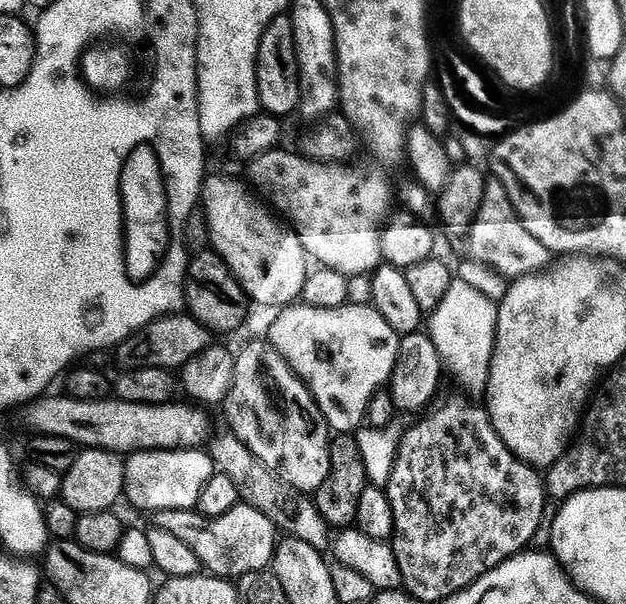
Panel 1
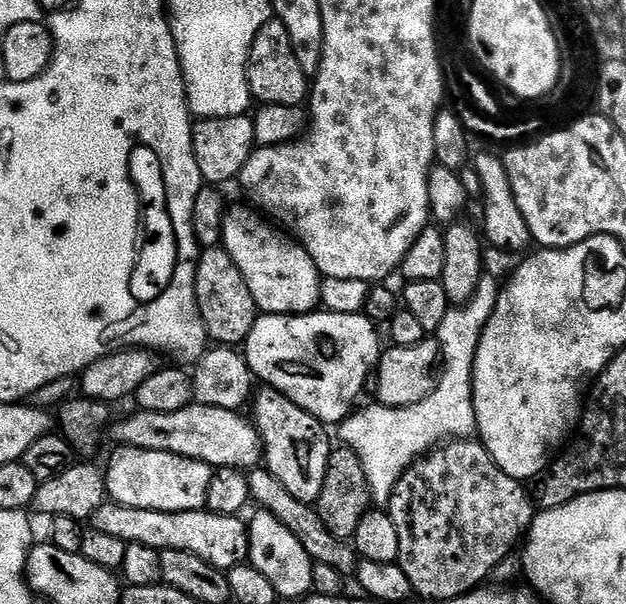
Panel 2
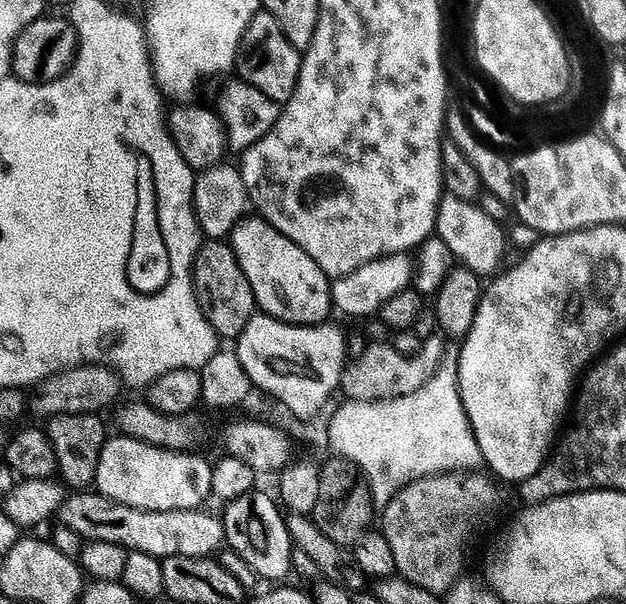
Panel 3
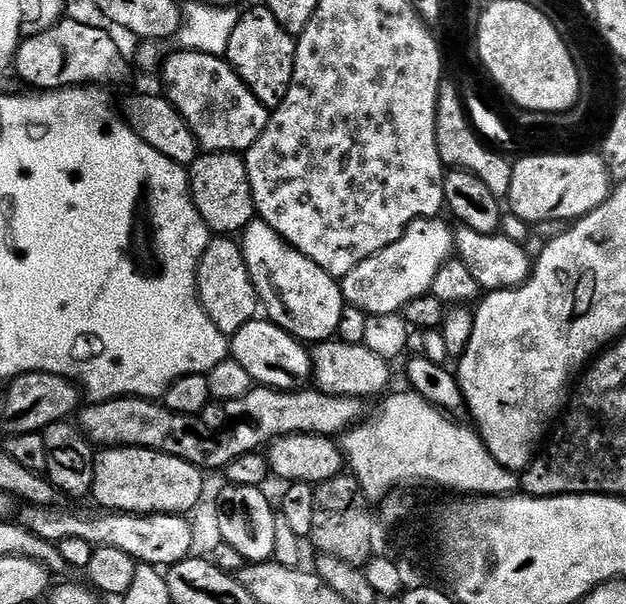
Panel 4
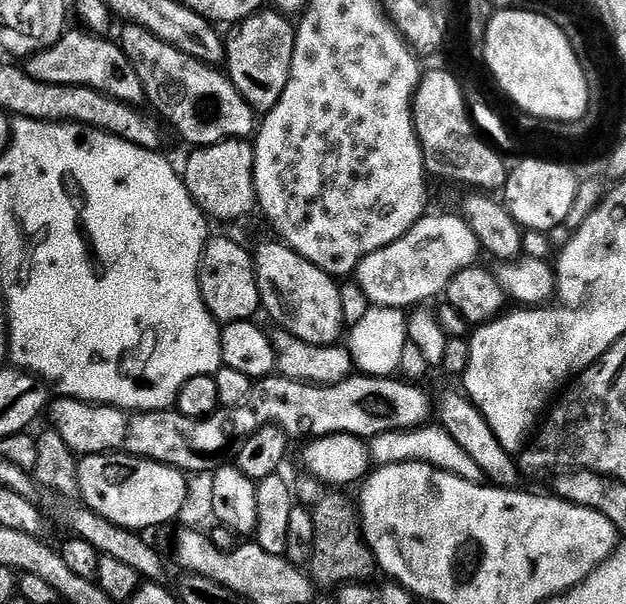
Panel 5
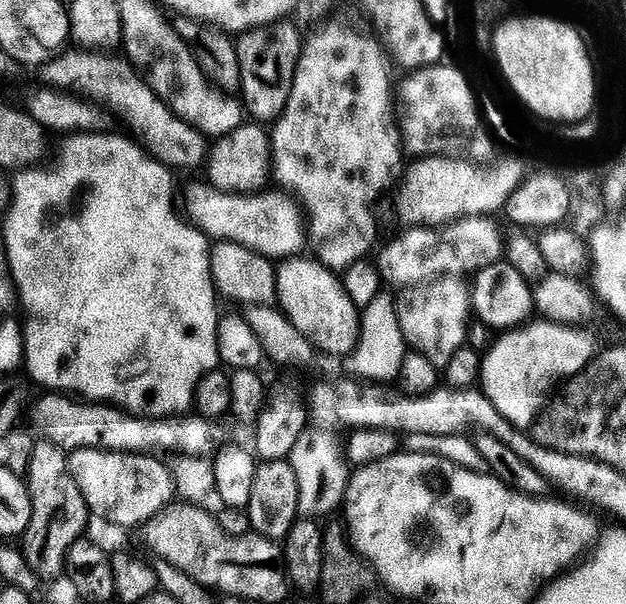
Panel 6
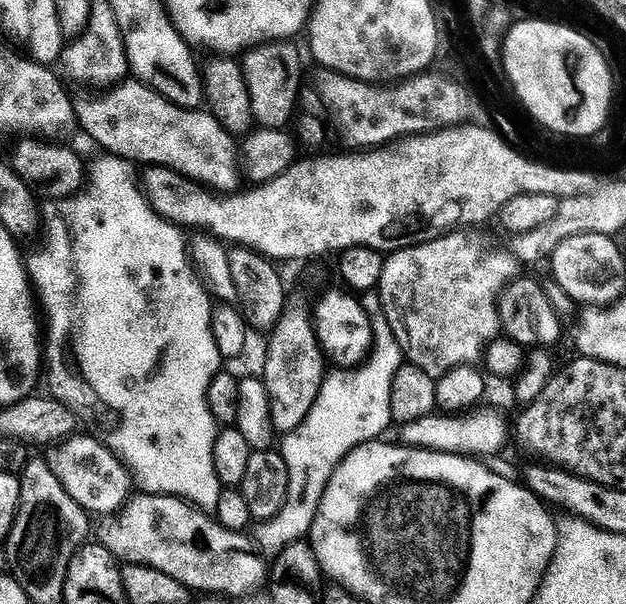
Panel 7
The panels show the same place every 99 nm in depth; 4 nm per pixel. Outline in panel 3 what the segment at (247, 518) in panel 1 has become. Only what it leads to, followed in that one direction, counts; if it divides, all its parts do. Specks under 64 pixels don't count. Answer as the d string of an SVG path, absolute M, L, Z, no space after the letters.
M84 490L65 499L58 513L63 527L81 536L85 542L110 542L129 552L141 552L163 562L181 556L186 559L212 558L225 547L223 519L207 516L207 511L147 512L131 508L101 496L95 490Z

